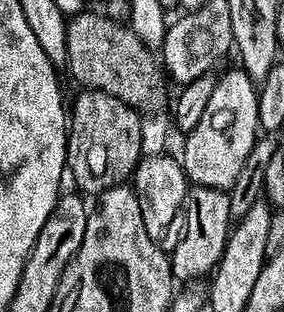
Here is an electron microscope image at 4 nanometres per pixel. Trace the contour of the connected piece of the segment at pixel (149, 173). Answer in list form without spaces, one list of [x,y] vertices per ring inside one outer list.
[[[169,152],[142,157],[133,173],[131,185],[137,193],[139,212],[143,212],[143,228],[147,228],[147,236],[161,250],[172,252],[181,239],[181,231],[185,229],[185,191],[187,179],[185,167]]]

